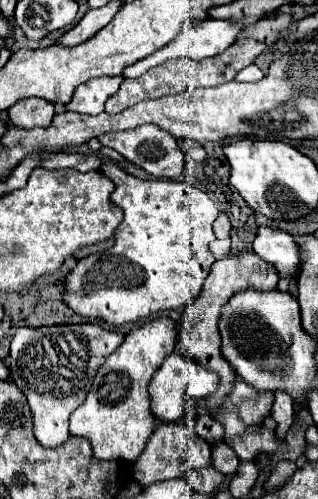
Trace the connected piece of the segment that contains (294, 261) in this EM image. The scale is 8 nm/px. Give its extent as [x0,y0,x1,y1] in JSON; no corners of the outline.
[253,224,301,296]

